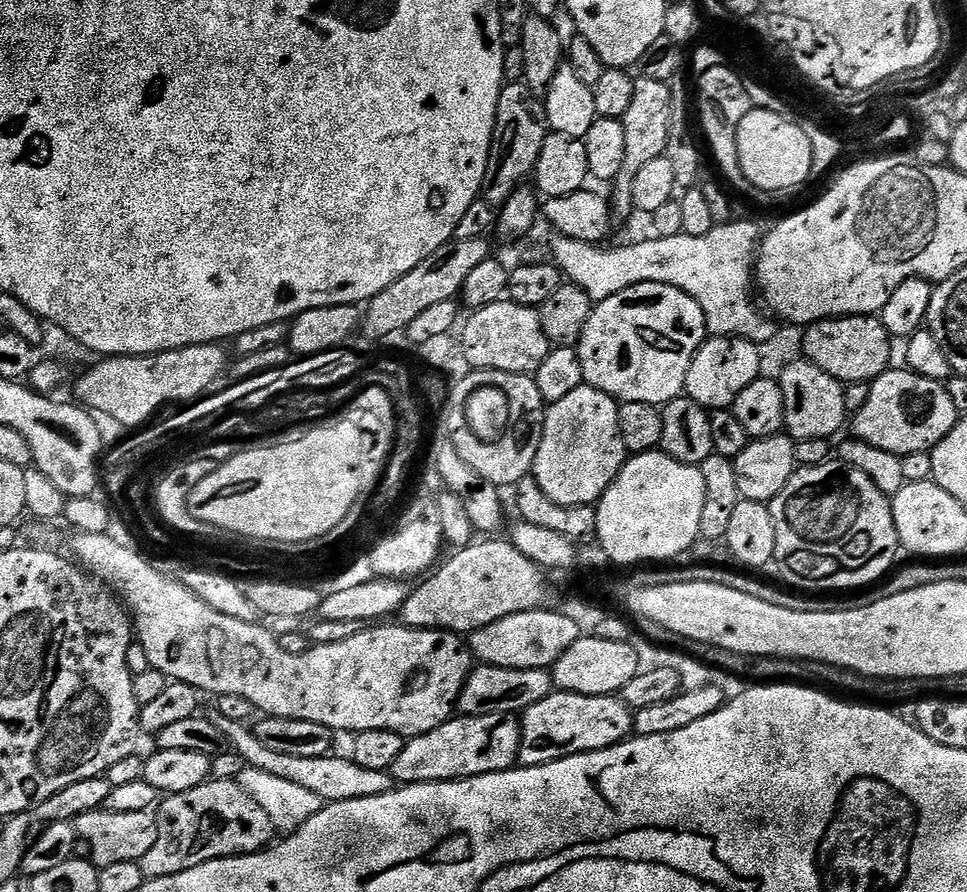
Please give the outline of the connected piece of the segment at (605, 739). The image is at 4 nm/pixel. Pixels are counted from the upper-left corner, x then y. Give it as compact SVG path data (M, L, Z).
M553 690L542 702L534 702L520 716L522 742L519 763L523 767L542 766L603 748L613 748L633 735L634 712L624 705L619 695L587 696Z

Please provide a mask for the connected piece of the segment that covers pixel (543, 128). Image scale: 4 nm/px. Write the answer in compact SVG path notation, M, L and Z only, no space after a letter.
M505 83L498 98L496 125L490 146L490 158L486 166L486 178L482 182L480 195L491 208L500 209L525 183L524 180L533 175L538 162L538 154L542 154L542 142L546 142L549 134L548 119L543 99L530 91L527 84Z

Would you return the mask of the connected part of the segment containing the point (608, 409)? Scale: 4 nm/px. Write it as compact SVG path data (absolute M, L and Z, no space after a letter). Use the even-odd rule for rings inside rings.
M583 383L578 390L566 394L562 402L547 405L542 438L532 463L531 475L536 477L538 486L542 486L542 494L546 494L546 498L554 498L558 506L587 508L604 497L614 478L624 468L625 459L626 449L620 429L620 404L610 394Z

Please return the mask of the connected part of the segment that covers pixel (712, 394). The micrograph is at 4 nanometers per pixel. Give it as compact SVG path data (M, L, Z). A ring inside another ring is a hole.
M712 336L705 340L698 354L694 354L694 362L690 362L690 374L686 374L684 390L688 399L709 410L731 409L738 394L742 394L750 382L761 379L760 352L761 345L743 340L741 336Z

